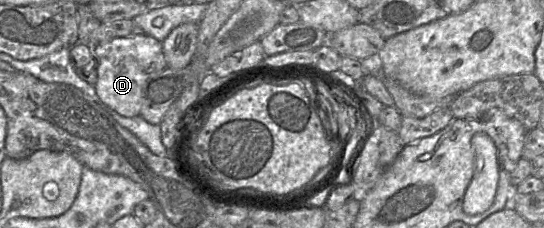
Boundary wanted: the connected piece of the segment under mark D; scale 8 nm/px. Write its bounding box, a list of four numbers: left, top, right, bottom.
[93,34,167,116]

